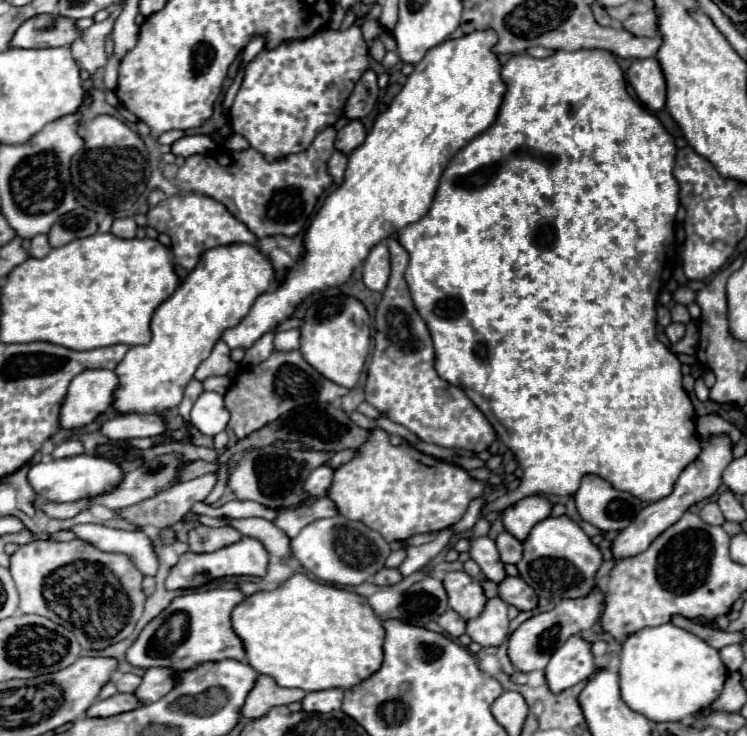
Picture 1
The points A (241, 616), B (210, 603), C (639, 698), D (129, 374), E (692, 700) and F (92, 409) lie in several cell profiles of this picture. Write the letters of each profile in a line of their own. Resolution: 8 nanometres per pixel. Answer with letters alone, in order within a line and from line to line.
A
B
C E
D
F

